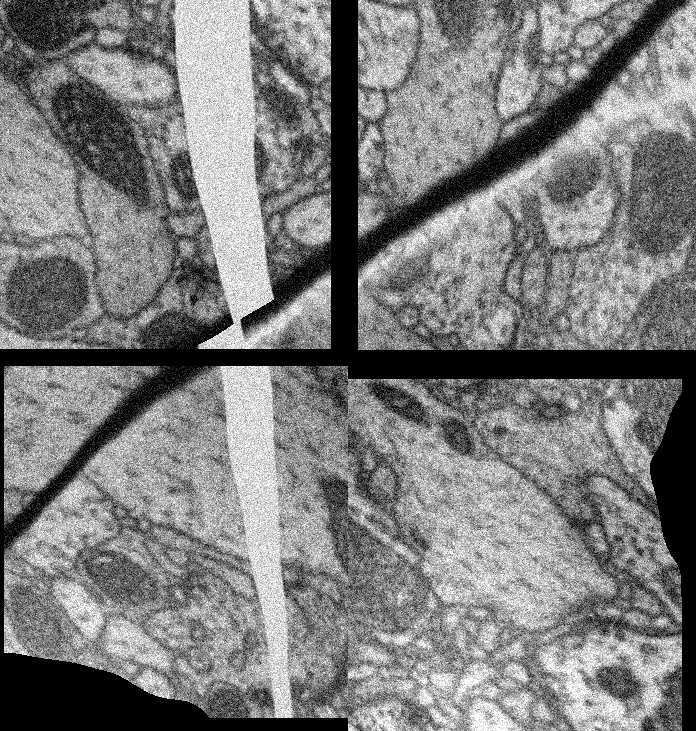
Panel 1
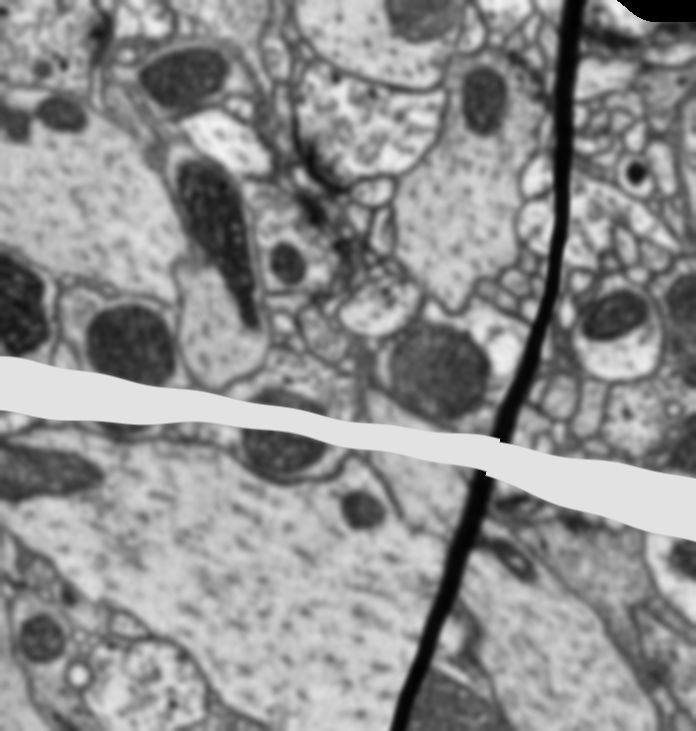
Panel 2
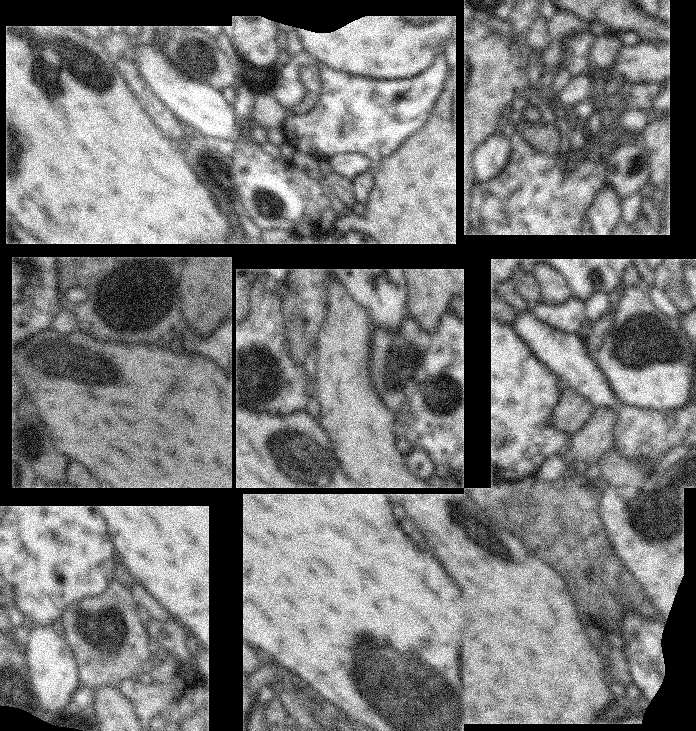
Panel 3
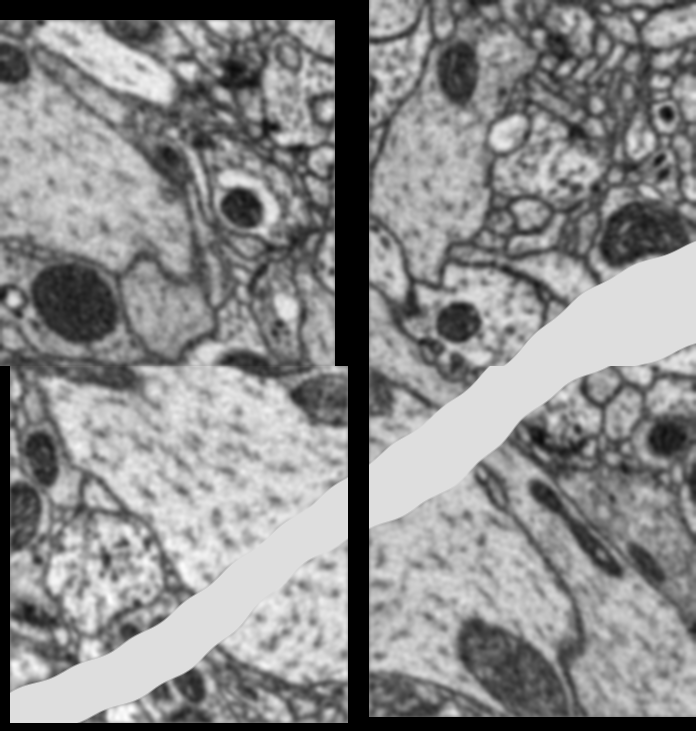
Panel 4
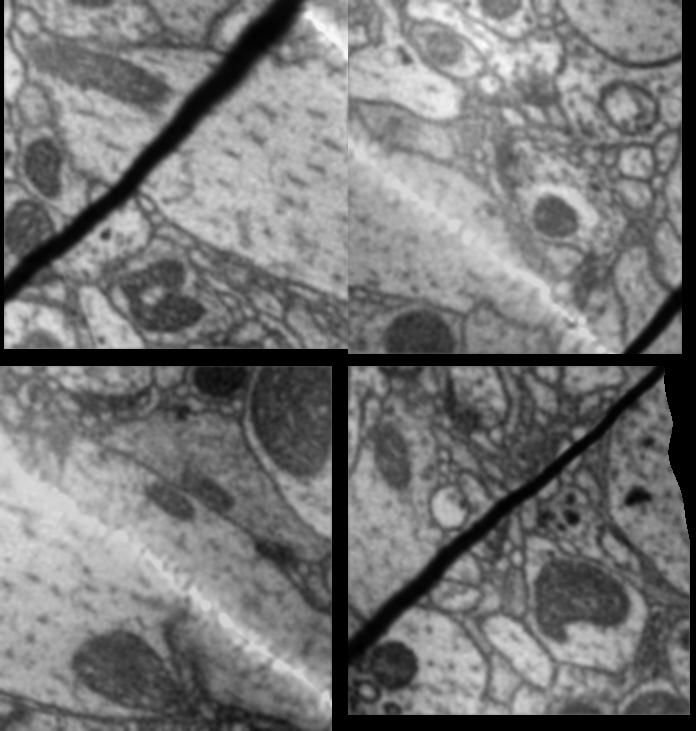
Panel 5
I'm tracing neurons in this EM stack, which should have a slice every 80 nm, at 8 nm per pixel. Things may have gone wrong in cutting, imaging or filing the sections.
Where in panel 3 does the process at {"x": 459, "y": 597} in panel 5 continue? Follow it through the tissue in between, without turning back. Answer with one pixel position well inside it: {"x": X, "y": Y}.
{"x": 569, "y": 317}

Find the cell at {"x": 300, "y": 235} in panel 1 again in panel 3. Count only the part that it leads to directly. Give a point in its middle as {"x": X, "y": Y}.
{"x": 371, "y": 275}

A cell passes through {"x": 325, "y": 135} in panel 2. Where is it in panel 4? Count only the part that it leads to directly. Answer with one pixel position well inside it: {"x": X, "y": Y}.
{"x": 397, "y": 67}

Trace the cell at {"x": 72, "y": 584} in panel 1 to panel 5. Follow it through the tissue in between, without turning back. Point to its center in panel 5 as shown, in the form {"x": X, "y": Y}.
{"x": 120, "y": 344}

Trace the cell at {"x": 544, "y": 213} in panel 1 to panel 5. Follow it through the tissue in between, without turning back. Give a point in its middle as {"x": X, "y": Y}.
{"x": 588, "y": 617}

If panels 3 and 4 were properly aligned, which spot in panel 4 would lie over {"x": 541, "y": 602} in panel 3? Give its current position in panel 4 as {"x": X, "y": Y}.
{"x": 647, "y": 612}

